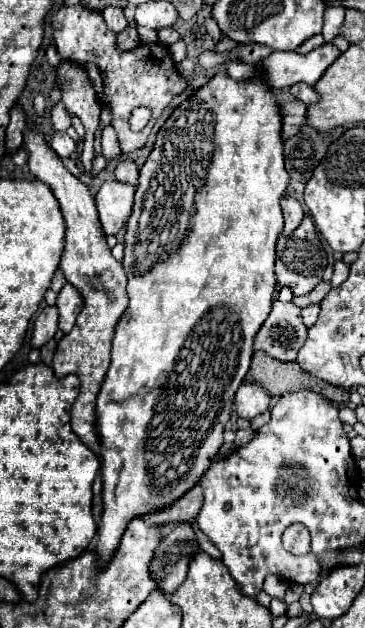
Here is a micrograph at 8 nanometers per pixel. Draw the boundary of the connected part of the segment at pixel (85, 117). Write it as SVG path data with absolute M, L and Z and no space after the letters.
M60 64L56 70L56 80L58 84L62 84L62 102L66 104L66 110L74 112L86 128L86 136L82 138L80 162L84 170L90 172L94 158L94 134L100 124L102 104L86 70L80 64Z

